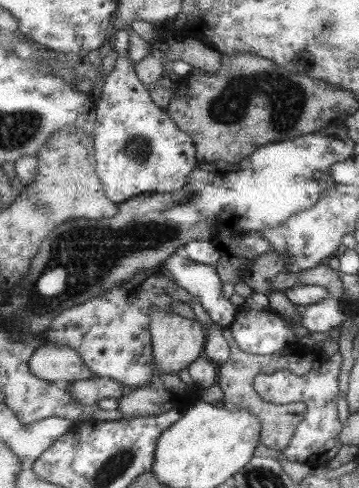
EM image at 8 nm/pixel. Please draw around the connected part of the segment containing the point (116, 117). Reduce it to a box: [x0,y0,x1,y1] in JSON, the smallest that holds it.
[92,28,200,204]

